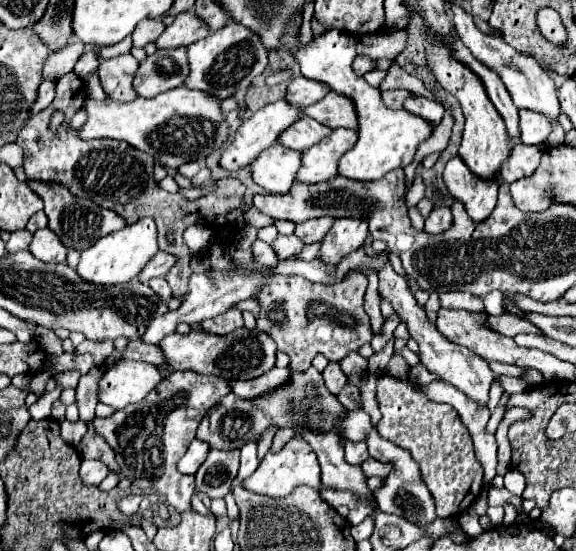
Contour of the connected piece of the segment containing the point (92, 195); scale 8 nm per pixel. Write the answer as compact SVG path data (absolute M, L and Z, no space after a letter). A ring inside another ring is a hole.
M70 71L58 79L54 103L40 111L38 115L34 115L28 121L28 125L24 125L24 129L20 131L20 135L16 139L16 143L20 147L24 147L24 153L26 153L24 171L28 173L29 179L56 181L56 183L68 187L72 193L76 193L80 197L88 197L88 199L96 201L98 205L104 205L104 207L120 213L122 217L128 217L128 223L134 223L140 217L154 217L154 221L158 225L160 249L172 251L178 257L174 269L166 275L166 279L172 287L172 295L184 297L188 293L188 277L192 275L190 265L188 265L188 257L192 257L192 253L188 251L188 247L182 241L182 231L192 223L204 223L212 229L226 225L224 213L232 209L232 177L222 179L216 193L204 195L196 201L186 201L180 195L170 195L170 193L162 191L152 175L152 169L154 169L152 155L138 151L136 147L132 147L124 141L116 141L116 139L84 141L78 135L78 130L70 129L69 121L76 111L80 111L84 107L84 101L86 101L84 83L74 71ZM56 110L64 111L65 119L60 129L56 133L52 133L48 126L52 113ZM168 231L174 231L174 243L168 241L168 237L166 237Z

